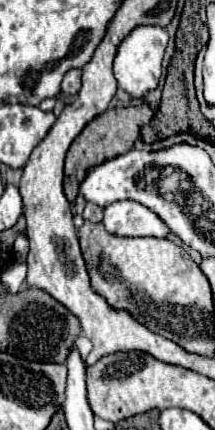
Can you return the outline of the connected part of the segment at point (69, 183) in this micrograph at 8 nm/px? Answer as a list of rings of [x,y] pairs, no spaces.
[[[148,104],[140,106],[128,106],[128,108],[112,108],[104,114],[96,116],[72,142],[68,154],[66,154],[66,166],[64,166],[64,194],[70,200],[70,204],[76,202],[80,180],[84,180],[88,168],[94,168],[96,164],[104,164],[104,160],[112,160],[112,156],[120,156],[124,152],[130,152],[136,138],[140,136],[140,128],[152,118],[152,110]]]

